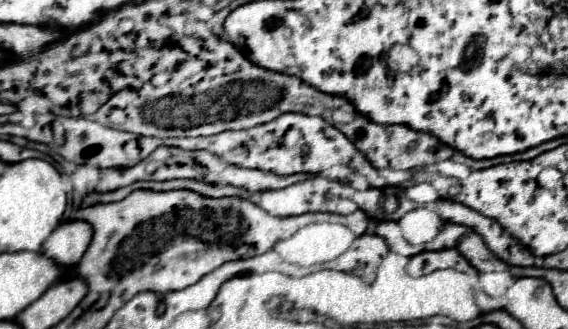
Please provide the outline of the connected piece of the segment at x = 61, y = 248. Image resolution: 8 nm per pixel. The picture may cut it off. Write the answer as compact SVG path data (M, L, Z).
M62 222L42 244L42 254L48 254L60 268L76 266L92 240L88 222Z

